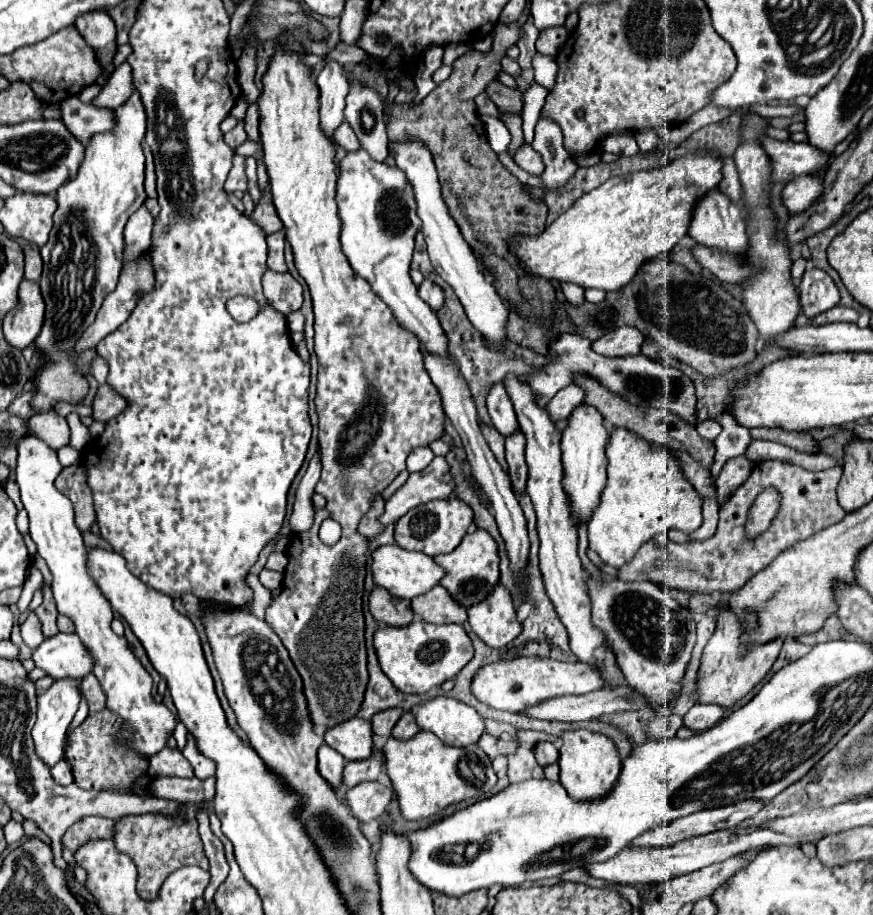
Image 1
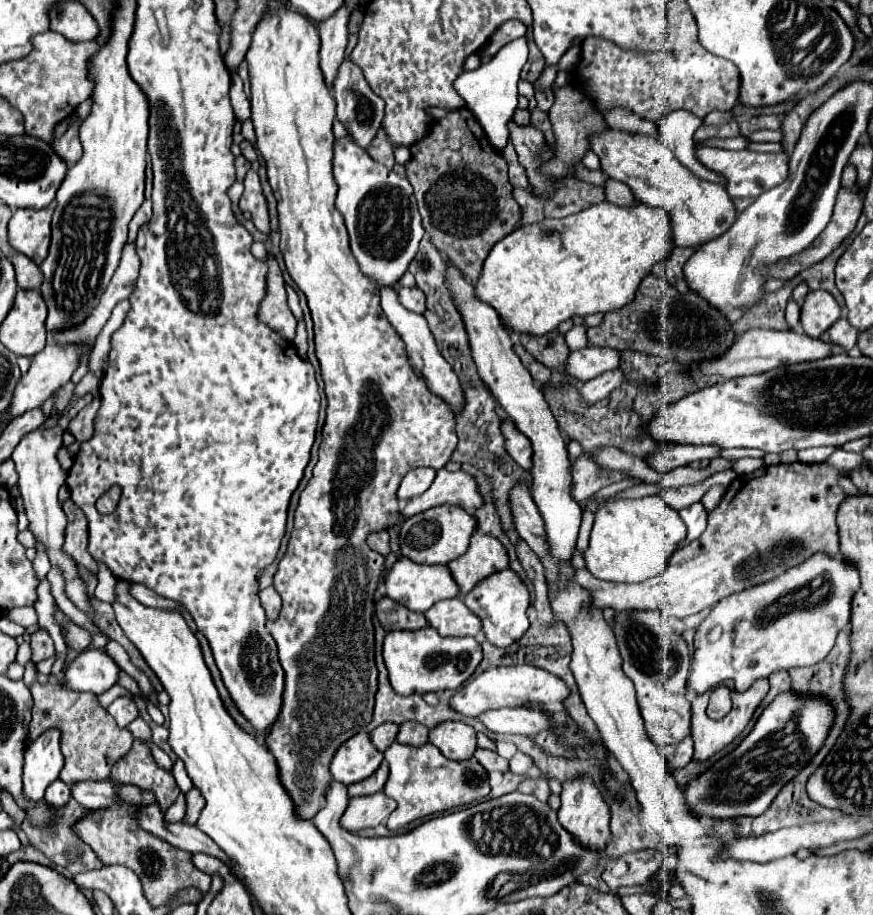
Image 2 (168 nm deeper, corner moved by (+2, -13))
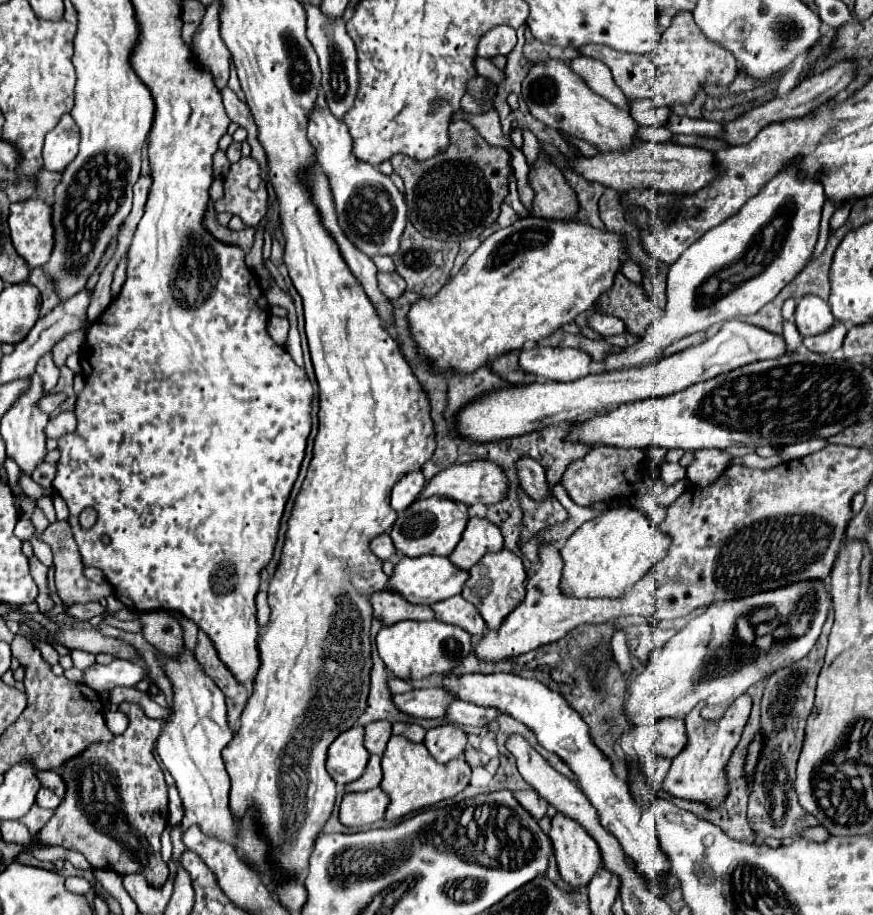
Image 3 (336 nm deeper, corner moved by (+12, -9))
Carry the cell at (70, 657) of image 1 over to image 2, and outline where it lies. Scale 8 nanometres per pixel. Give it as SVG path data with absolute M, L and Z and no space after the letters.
M100 649L82 651L66 669L66 683L76 691L104 693L118 683L120 667Z

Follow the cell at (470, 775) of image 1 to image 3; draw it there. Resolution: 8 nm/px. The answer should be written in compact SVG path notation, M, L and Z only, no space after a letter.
M392 735L386 745L386 751L382 755L382 771L384 777L380 789L390 797L384 815L386 821L398 821L408 813L456 797L470 783L470 765L464 759L454 759L448 765L440 765L422 743L412 743L406 737L398 737L398 735Z

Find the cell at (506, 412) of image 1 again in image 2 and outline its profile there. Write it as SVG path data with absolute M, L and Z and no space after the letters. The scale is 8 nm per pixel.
M506 421L502 423L502 435L506 439L506 451L510 453L510 457L526 471L532 469L532 445L530 439L526 435L522 435L514 423Z

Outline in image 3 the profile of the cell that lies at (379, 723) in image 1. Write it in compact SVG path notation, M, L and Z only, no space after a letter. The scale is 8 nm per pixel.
M374 721L374 723L368 723L364 729L366 729L366 735L364 735L366 749L374 755L382 755L392 735L390 721Z

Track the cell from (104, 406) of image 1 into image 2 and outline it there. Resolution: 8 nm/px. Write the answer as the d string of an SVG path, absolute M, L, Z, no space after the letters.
M96 397L90 405L86 405L68 425L68 431L76 437L76 441L86 441L92 437L92 429L94 429L94 417L96 417L96 411L100 407L100 399Z

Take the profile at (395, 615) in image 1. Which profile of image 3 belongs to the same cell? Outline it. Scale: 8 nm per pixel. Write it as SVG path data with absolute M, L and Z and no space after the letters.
M378 591L370 597L374 617L382 625L394 625L398 621L428 621L434 617L432 609L426 605L412 605L392 591Z

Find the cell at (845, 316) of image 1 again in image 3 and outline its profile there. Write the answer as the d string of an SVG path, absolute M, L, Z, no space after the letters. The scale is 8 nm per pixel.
M836 323L832 325L832 329L804 339L804 345L816 353L834 353L836 349L842 347L844 337L846 337L846 327L842 323Z

